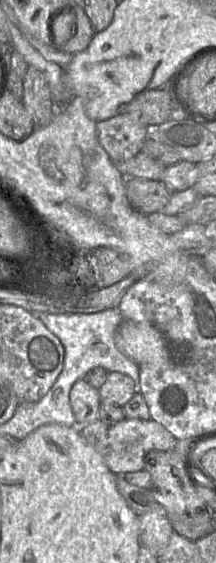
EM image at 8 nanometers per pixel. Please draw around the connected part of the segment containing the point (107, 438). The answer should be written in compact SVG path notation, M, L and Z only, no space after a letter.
M100 419L80 428L86 441L102 456L108 468L115 474L144 470L144 455L151 450L173 450L178 440L160 423L148 419L128 419L107 424Z

